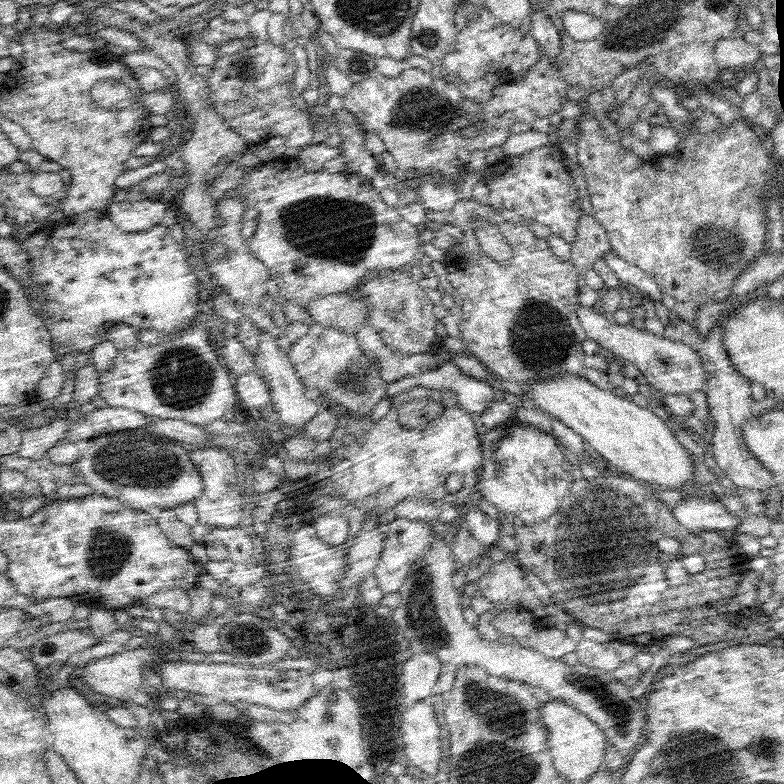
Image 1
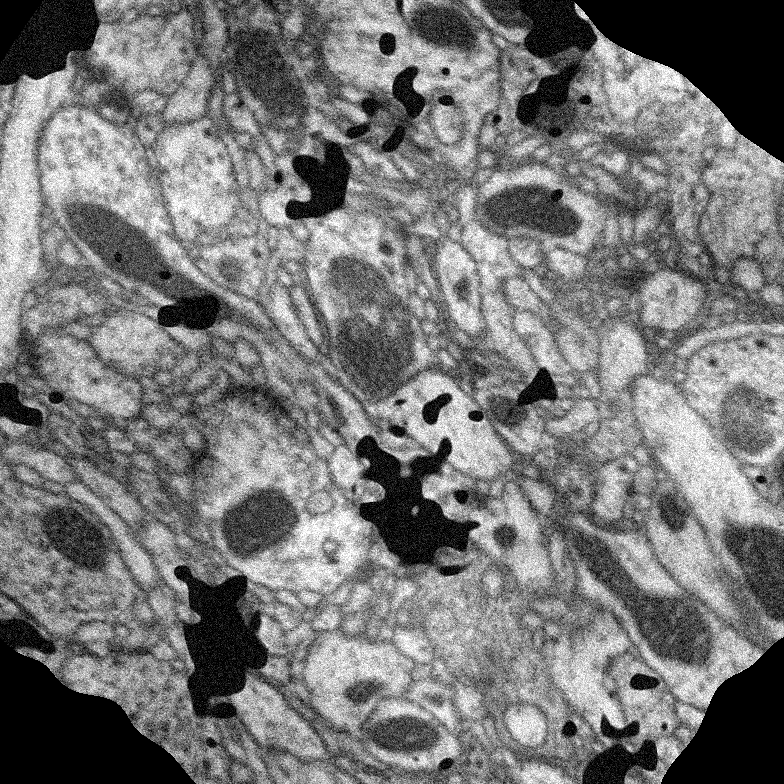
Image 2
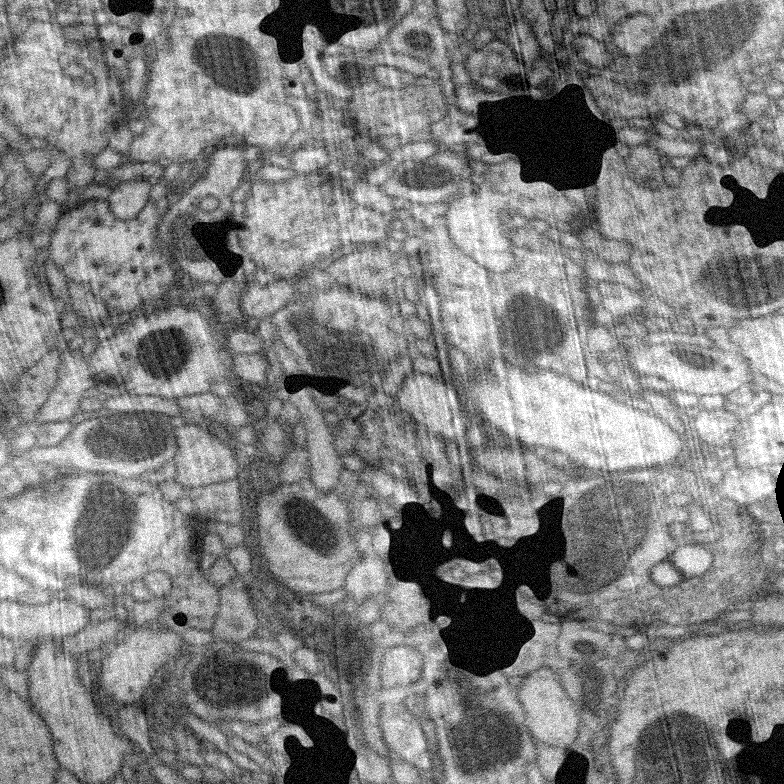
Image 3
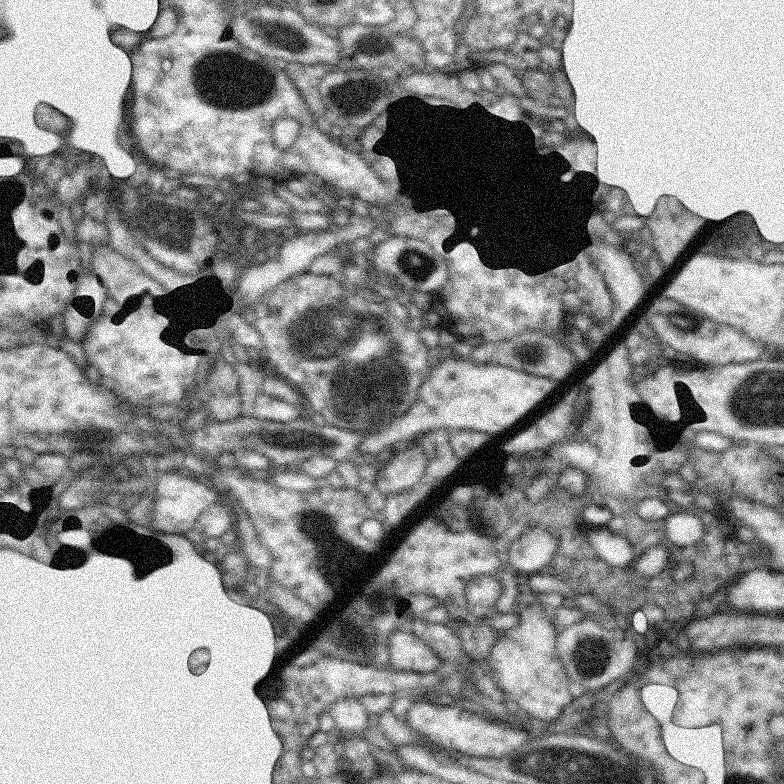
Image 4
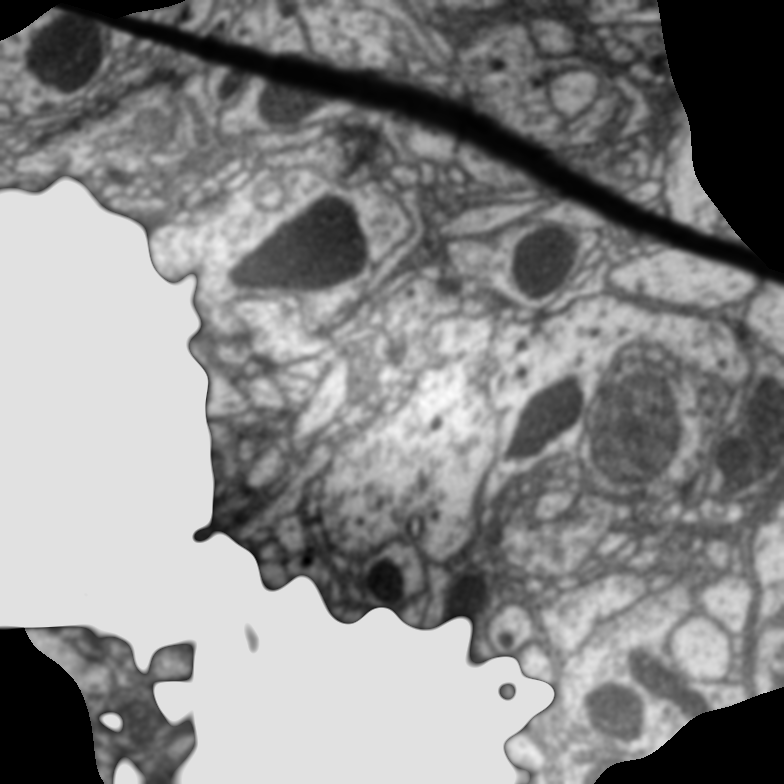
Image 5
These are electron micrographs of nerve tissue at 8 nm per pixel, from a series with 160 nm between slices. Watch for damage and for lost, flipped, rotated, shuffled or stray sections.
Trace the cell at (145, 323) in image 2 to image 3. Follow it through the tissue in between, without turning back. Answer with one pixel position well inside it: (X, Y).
(202, 458)

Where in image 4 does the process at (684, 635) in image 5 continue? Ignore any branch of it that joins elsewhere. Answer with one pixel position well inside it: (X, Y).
(526, 665)

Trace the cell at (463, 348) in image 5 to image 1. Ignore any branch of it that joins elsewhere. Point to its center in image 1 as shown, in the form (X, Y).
(383, 468)

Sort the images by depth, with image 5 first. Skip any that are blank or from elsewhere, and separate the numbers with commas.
5, 1, 3, 4, 2

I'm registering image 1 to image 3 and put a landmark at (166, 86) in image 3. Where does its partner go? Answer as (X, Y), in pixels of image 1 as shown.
(179, 106)

